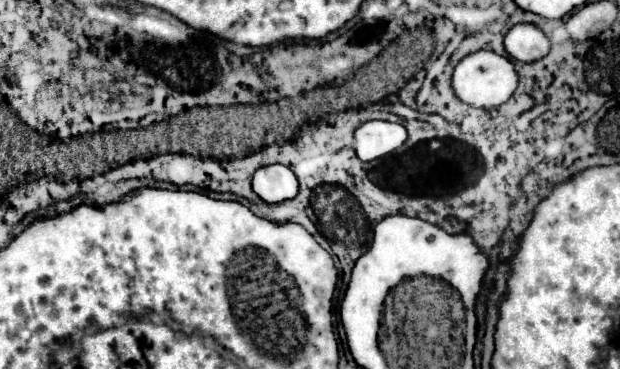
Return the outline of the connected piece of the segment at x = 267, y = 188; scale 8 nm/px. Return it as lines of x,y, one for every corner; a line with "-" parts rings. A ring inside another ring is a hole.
266,165
256,169
252,189
266,203
280,203
286,199
294,199
298,193
296,175
286,165

